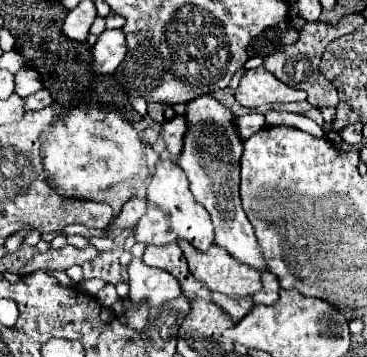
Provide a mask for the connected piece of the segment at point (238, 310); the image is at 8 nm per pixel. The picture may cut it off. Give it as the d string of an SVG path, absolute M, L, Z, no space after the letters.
M212 293L212 299L216 305L220 305L232 317L234 323L240 321L254 307L252 299L228 299L226 295L216 295L216 293Z

